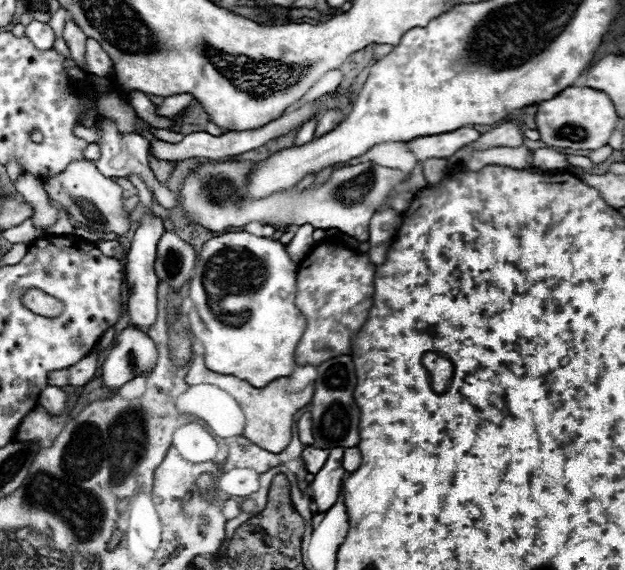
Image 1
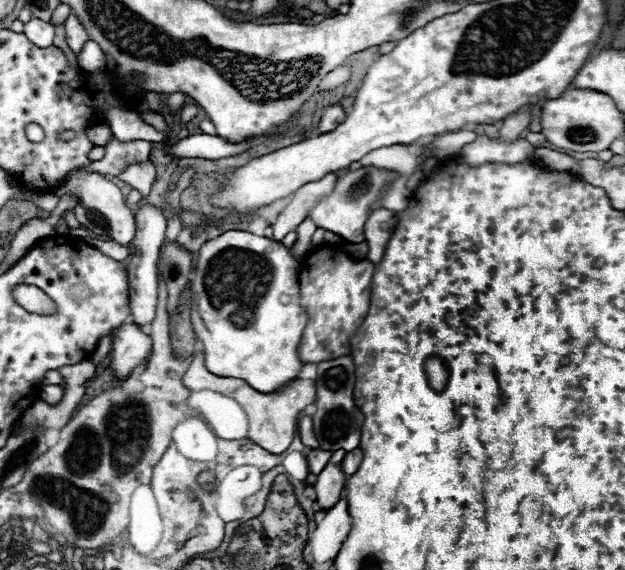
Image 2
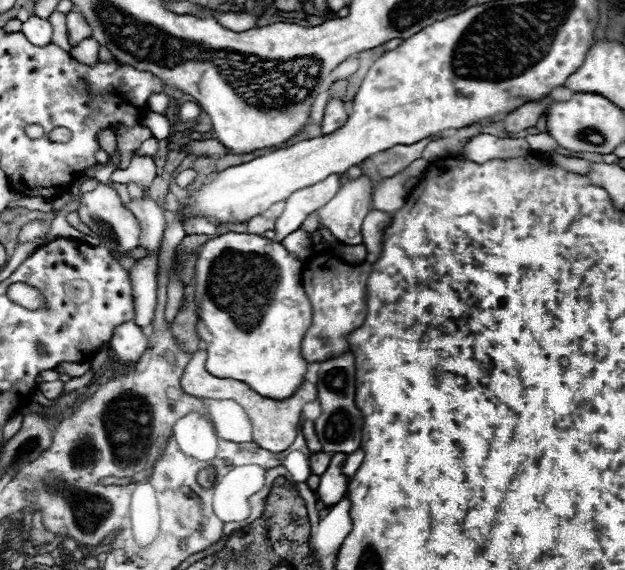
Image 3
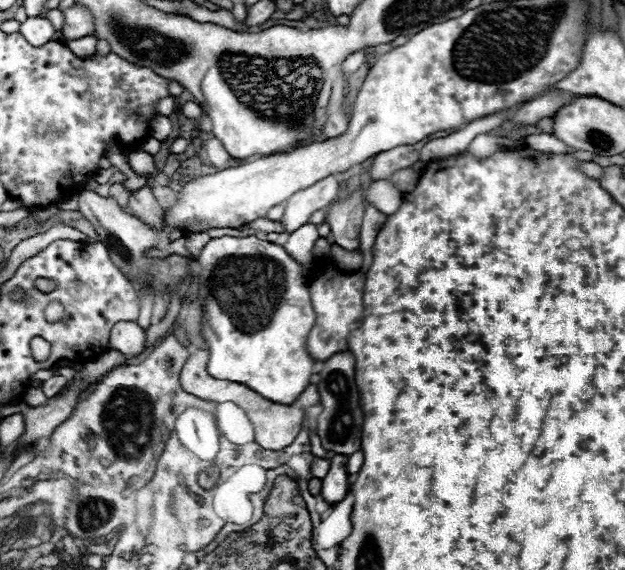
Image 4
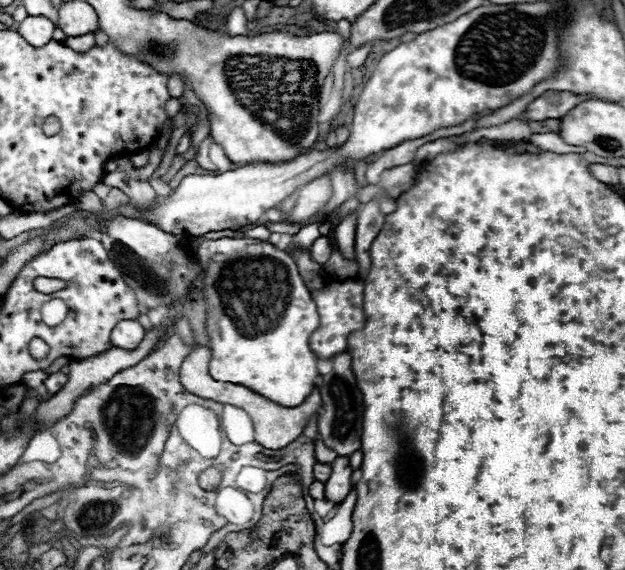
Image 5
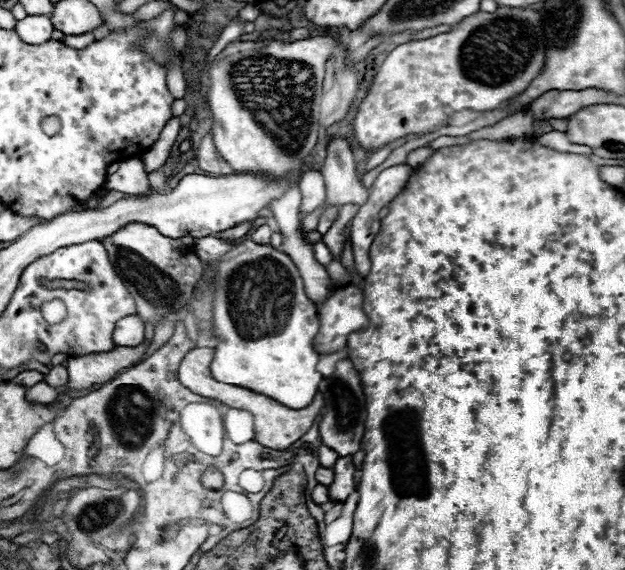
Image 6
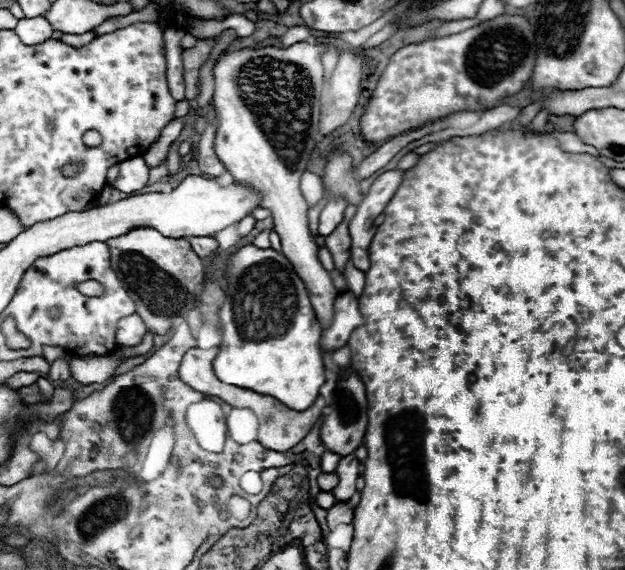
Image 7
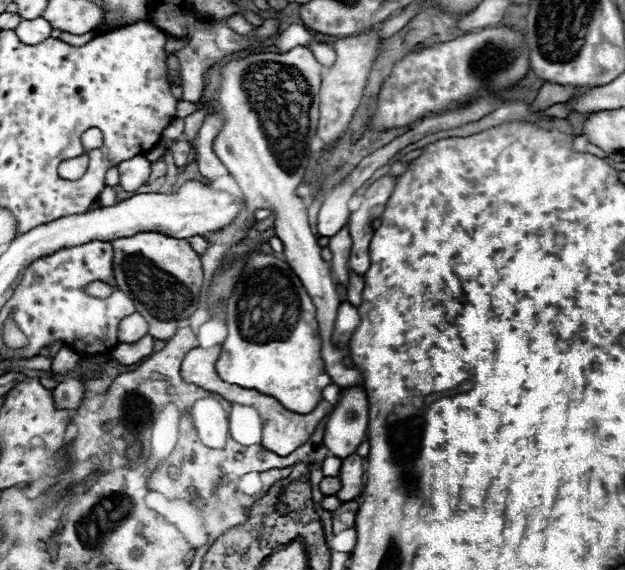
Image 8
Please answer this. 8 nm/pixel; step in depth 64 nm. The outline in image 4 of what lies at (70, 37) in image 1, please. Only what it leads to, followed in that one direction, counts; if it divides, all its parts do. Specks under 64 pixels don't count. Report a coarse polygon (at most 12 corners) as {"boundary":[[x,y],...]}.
{"boundary":[[74,4],[64,10],[64,38],[94,34],[88,8]]}

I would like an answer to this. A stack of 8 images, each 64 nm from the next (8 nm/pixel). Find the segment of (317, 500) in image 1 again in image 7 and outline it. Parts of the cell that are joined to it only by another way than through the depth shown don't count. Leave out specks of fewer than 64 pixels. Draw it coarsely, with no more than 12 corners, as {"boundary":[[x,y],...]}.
{"boundary":[[354,454],[336,466],[336,500],[346,502],[356,492],[360,462]]}

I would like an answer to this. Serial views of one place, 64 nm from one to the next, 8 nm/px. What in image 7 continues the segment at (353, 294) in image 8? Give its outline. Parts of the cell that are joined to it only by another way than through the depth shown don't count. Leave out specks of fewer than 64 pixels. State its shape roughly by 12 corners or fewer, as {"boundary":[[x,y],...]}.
{"boundary":[[350,258],[344,266],[348,290],[362,296],[364,272],[354,268]]}

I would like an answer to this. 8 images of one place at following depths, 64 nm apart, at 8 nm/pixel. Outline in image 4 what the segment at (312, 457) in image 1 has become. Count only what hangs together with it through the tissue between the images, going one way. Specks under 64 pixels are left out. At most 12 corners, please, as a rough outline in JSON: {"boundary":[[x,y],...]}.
{"boundary":[[328,458],[312,460],[312,476],[324,478],[330,470]]}

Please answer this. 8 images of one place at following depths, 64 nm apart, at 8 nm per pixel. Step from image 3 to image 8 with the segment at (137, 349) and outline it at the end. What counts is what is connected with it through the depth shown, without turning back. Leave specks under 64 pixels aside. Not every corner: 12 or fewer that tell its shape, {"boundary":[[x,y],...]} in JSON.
{"boundary":[[138,312],[122,318],[118,340],[134,344],[148,334]]}

